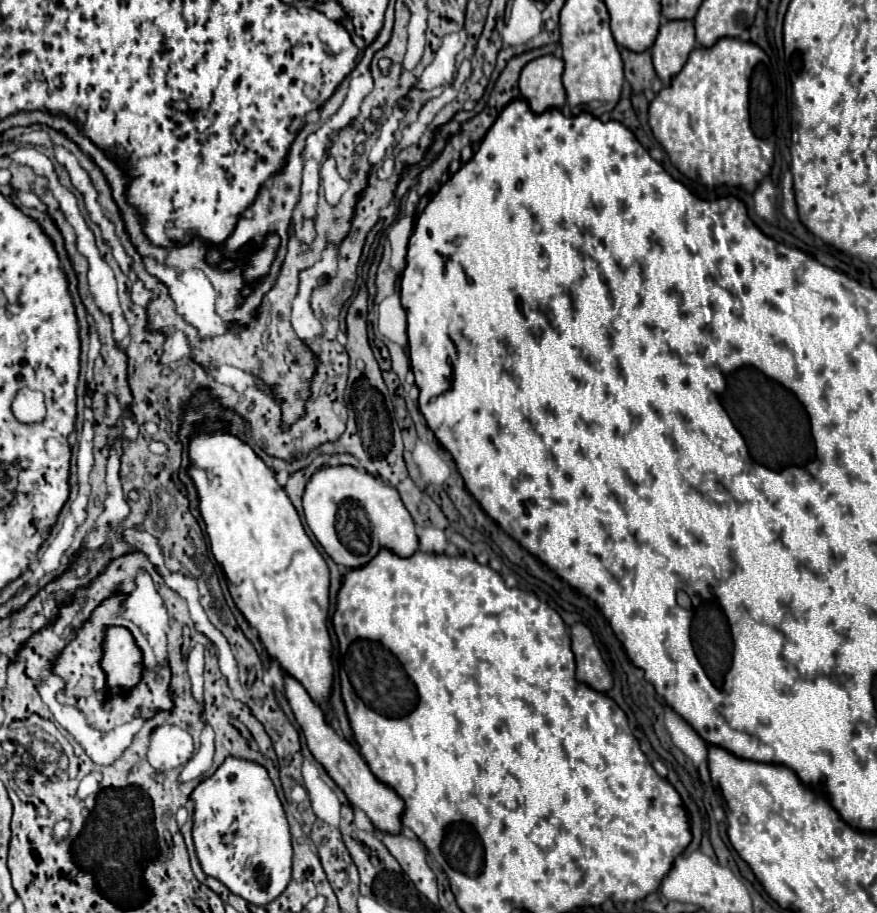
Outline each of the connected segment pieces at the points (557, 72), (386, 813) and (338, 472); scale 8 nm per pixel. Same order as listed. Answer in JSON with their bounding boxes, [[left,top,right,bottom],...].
[[519,55,565,113],[283,673,403,829],[303,465,417,569]]

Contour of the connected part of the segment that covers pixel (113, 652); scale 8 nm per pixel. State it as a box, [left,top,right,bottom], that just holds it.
[103,627,141,691]

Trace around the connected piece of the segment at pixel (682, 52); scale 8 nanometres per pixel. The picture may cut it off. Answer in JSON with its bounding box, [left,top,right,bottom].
[651,19,695,85]

